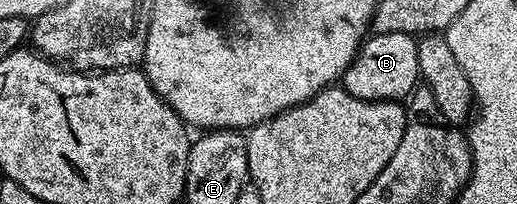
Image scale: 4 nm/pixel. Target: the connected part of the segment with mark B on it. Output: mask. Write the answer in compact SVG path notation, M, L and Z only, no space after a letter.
M374 33L367 36L362 48L342 72L341 88L347 89L356 99L365 101L402 101L419 88L417 40L409 33Z

